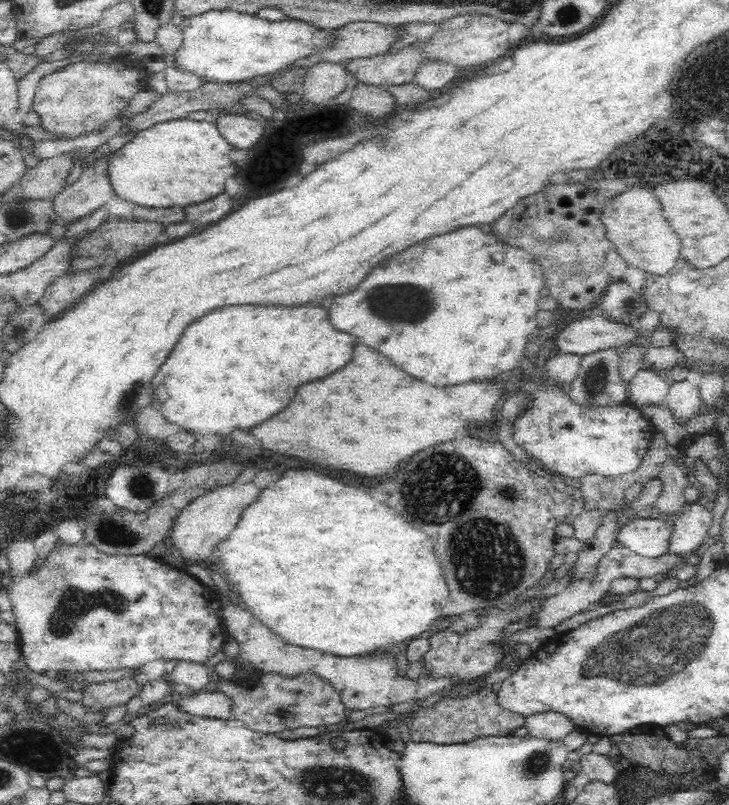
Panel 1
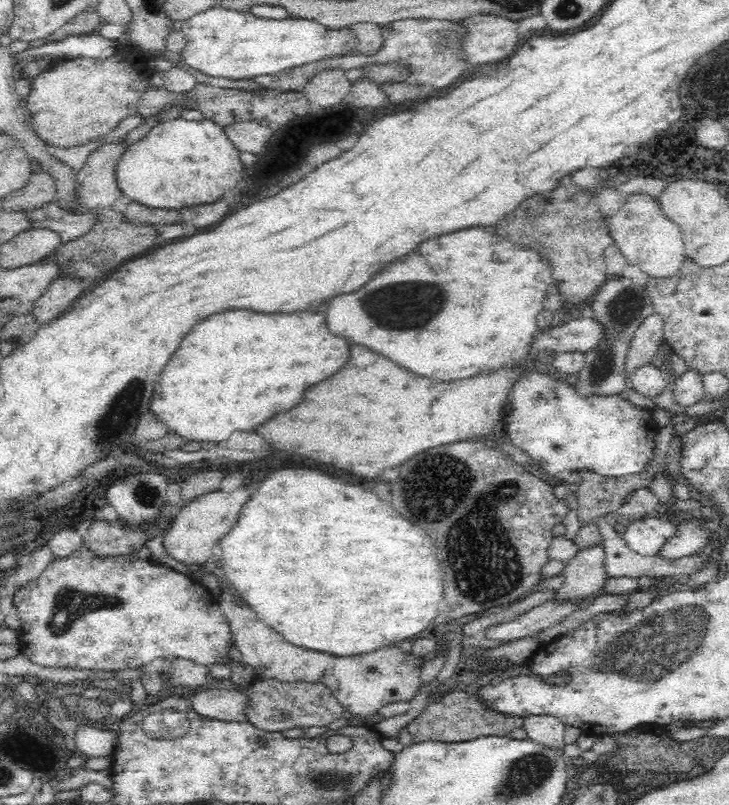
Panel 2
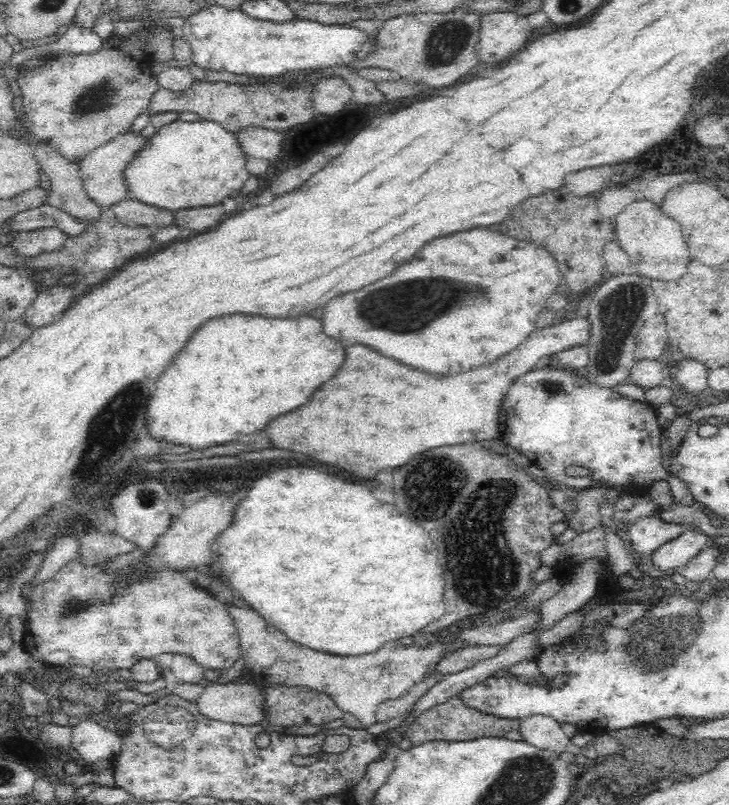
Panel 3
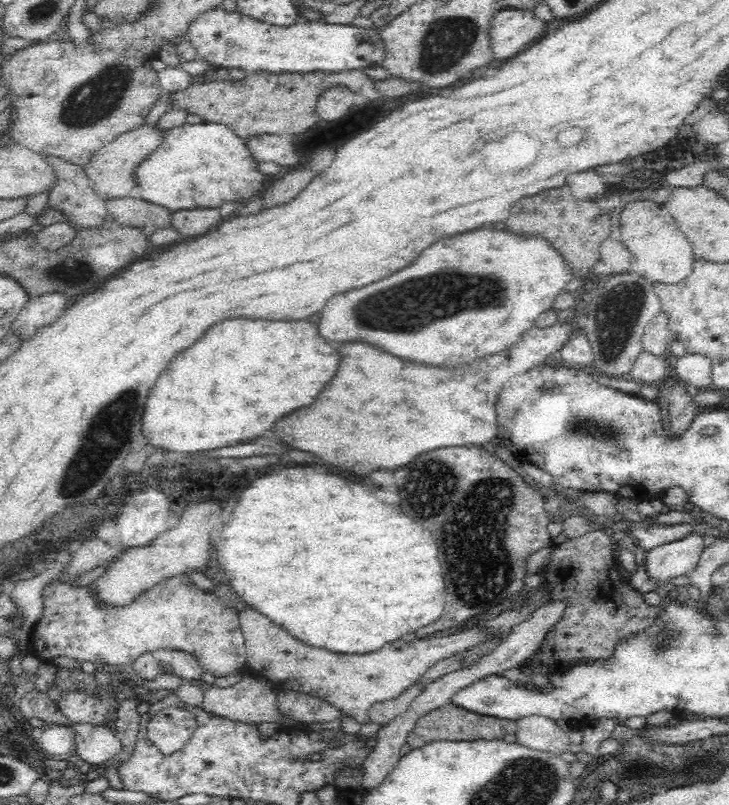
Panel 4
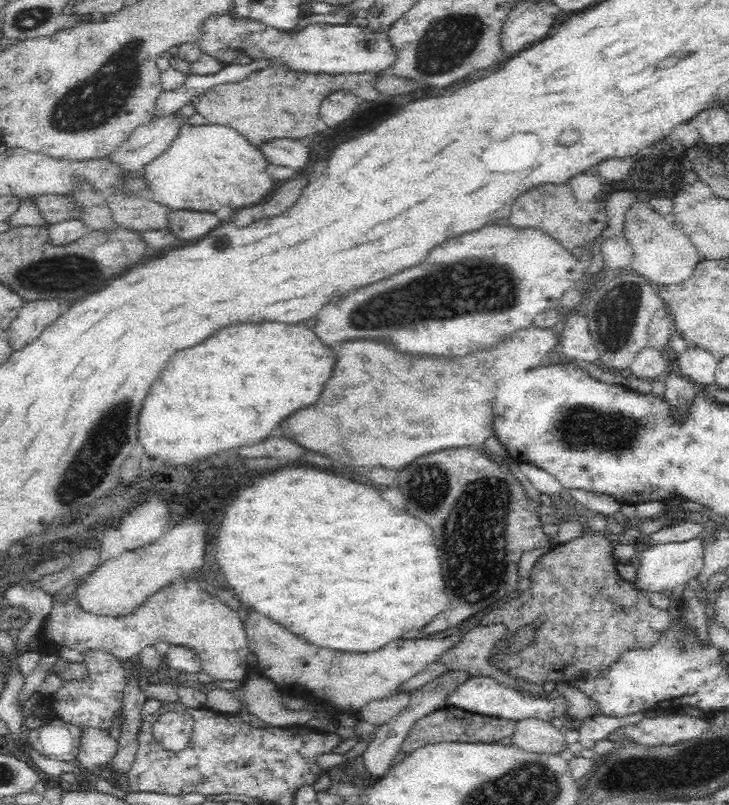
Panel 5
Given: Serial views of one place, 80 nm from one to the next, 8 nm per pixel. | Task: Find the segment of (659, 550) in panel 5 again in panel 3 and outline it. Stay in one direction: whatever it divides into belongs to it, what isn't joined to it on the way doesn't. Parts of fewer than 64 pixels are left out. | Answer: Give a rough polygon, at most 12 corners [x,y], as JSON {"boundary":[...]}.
{"boundary":[[692,527],[651,554],[663,572],[686,564],[710,545]]}

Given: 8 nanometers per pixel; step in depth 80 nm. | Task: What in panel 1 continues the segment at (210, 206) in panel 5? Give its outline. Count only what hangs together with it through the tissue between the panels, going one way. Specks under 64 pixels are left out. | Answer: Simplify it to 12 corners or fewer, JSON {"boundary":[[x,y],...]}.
{"boundary":[[210,119],[162,121],[105,160],[148,208],[214,198],[236,176]]}

